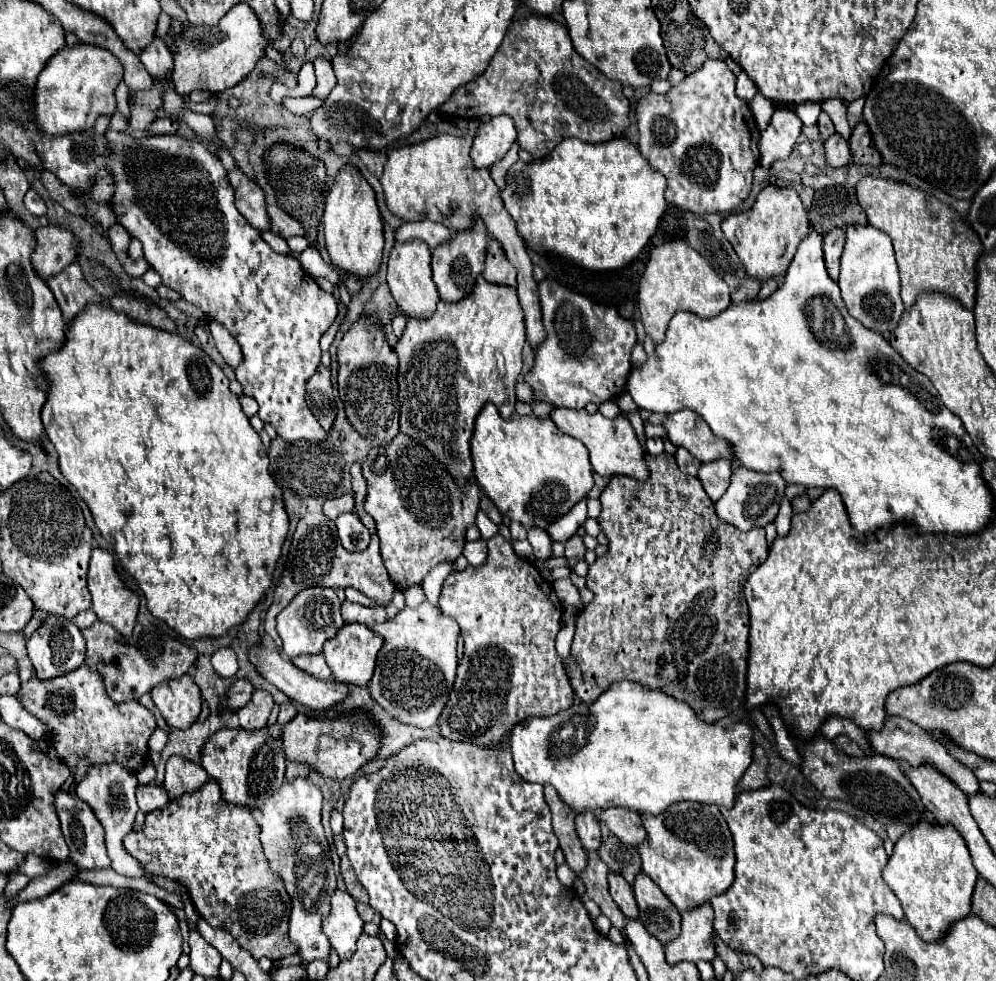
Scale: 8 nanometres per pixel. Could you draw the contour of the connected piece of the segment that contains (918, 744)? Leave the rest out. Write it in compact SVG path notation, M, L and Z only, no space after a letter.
M894 715L886 717L884 727L880 731L866 731L866 739L868 739L868 745L872 747L872 751L888 755L892 759L906 759L910 765L916 765L916 767L920 763L930 763L932 767L942 771L946 777L950 777L966 795L974 795L974 793L980 791L978 789L978 779L974 777L974 773L966 765L962 765L954 757L950 757L938 741L930 739L924 729L916 727L916 723L912 723L908 719L900 719L900 717L894 717Z

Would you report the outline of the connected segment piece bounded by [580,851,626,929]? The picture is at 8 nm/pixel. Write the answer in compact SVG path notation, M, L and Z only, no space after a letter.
M590 851L588 853L588 867L580 873L580 879L586 887L586 895L600 905L602 915L606 915L612 921L612 925L622 929L626 925L626 917L620 911L620 907L616 907L614 899L608 893L606 875L608 875L606 863L600 859L600 855L596 851Z

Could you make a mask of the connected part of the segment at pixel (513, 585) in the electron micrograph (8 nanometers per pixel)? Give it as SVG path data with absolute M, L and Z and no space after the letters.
M496 535L488 541L488 561L480 567L468 565L464 571L454 571L442 585L438 599L440 611L458 621L464 637L464 659L458 665L458 675L450 699L440 715L440 733L452 741L470 741L480 747L494 747L526 717L550 717L566 711L574 703L574 693L568 683L562 657L554 649L556 635L562 627L562 605L552 583L546 581L532 561L520 559L510 541Z

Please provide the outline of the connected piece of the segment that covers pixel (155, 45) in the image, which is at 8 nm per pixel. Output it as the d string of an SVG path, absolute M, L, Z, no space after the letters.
M158 35L140 51L140 61L152 77L164 79L172 67L172 55L166 49L166 43Z

